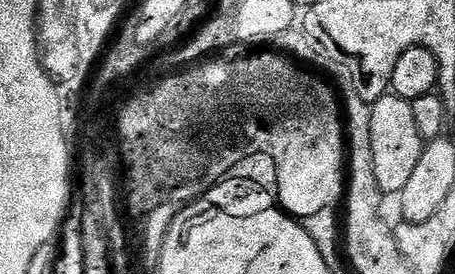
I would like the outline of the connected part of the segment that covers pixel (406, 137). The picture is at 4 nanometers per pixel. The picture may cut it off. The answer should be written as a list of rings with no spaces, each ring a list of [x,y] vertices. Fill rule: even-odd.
[[[385,95],[379,97],[377,101],[370,105],[370,151],[374,153],[374,179],[378,179],[378,187],[381,194],[399,195],[406,187],[410,175],[414,172],[414,167],[418,165],[418,159],[422,157],[426,142],[424,136],[418,131],[414,123],[414,113],[412,102],[397,97],[395,95]]]

